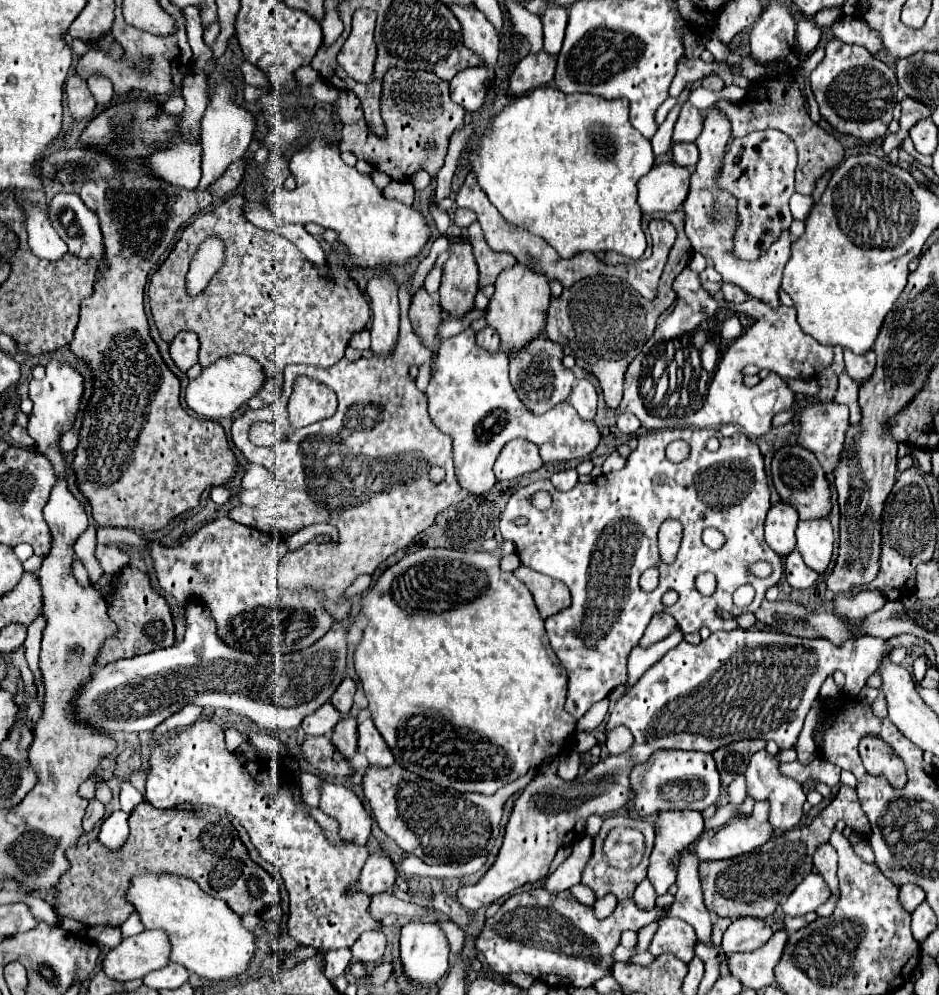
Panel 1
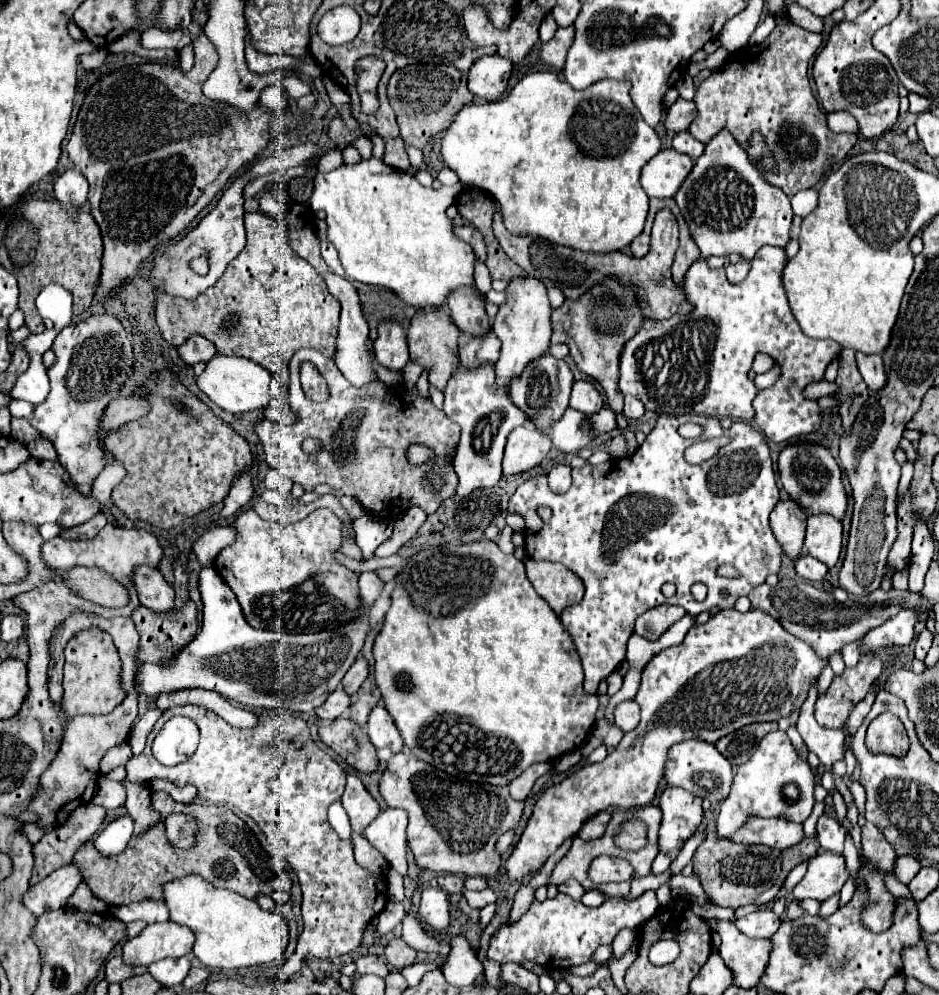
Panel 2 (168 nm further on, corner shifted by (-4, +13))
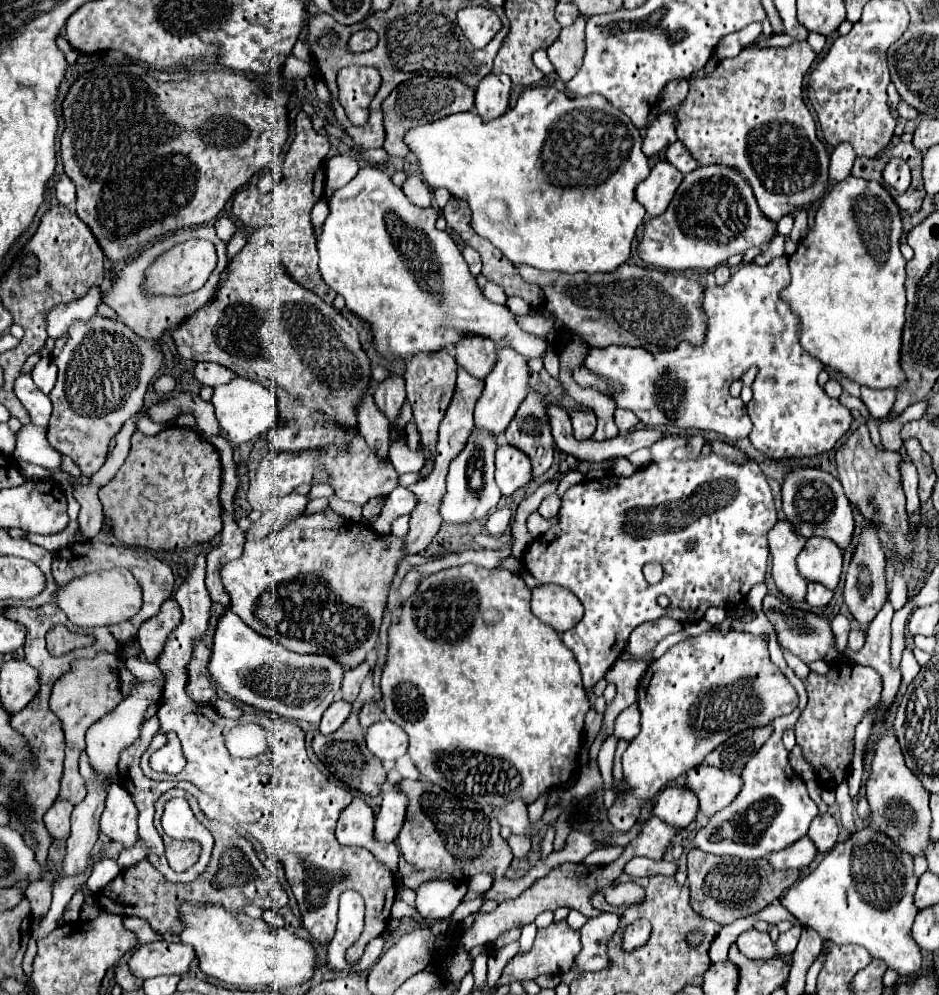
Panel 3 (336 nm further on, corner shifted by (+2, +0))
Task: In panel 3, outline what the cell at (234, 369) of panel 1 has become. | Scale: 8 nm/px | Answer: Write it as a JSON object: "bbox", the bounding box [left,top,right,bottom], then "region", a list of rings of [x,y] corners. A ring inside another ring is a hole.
{"bbox":[212,377,278,443],"region":[[[236,377],[236,381],[230,381],[228,385],[218,385],[214,389],[212,403],[216,407],[216,419],[230,443],[250,441],[252,437],[266,433],[278,423],[276,397],[272,399],[272,393],[264,385],[256,381],[248,381],[244,377]]]}

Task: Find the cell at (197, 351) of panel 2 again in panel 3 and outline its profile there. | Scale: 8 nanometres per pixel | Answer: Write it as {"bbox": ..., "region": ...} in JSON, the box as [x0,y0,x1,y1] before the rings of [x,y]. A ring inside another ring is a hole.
{"bbox":[194,363,238,387],"region":[[[196,363],[194,367],[194,375],[200,383],[216,387],[216,385],[224,385],[230,383],[234,377],[238,377],[234,371],[230,371],[224,365],[216,365],[216,363]]]}

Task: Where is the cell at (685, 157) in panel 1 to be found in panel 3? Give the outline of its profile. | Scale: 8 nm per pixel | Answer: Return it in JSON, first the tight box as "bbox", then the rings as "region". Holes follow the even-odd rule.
{"bbox":[666,141,698,173],"region":[[[676,141],[676,143],[672,143],[670,147],[668,147],[668,151],[666,151],[666,159],[680,171],[680,173],[690,173],[690,171],[694,171],[696,167],[698,167],[698,161],[692,157],[692,153],[680,143],[680,141]]]}

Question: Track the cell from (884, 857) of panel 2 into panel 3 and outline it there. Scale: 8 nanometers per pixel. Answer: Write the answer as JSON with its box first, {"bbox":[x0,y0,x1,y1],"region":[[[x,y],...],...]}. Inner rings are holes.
{"bbox":[778,827,922,979],"region":[[[866,827],[866,829],[854,831],[846,841],[836,843],[826,853],[826,857],[818,863],[818,867],[810,871],[806,877],[802,877],[798,885],[792,885],[786,891],[786,895],[782,895],[778,901],[800,921],[802,927],[814,929],[824,941],[862,945],[864,949],[868,949],[872,957],[882,959],[886,967],[894,969],[902,979],[910,979],[920,973],[920,965],[922,965],[920,947],[910,937],[910,927],[918,913],[914,905],[916,883],[918,883],[918,877],[914,875],[912,855],[902,851],[882,831]],[[852,869],[858,869],[858,889],[852,877]]]}

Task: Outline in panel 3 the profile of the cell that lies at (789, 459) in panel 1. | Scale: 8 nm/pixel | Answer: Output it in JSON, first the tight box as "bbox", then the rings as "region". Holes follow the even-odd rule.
{"bbox":[782,469,854,551],"region":[[[794,469],[786,475],[782,485],[782,509],[786,519],[794,525],[794,529],[804,537],[828,537],[832,539],[842,551],[852,545],[854,537],[854,519],[850,501],[844,495],[840,481],[822,471],[822,469]]]}

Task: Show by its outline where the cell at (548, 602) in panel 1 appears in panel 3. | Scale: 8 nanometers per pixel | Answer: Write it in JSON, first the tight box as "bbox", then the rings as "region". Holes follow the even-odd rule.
{"bbox":[532,585,584,633],"region":[[[540,585],[532,591],[532,613],[556,633],[572,629],[584,615],[584,607],[576,595],[558,585]]]}

